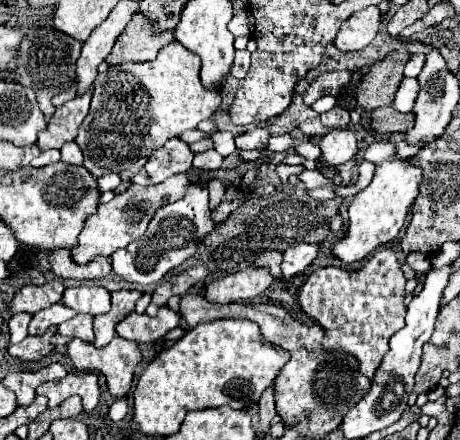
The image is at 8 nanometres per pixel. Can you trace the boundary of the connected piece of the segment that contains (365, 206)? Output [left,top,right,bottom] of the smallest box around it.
[330,140,422,264]

